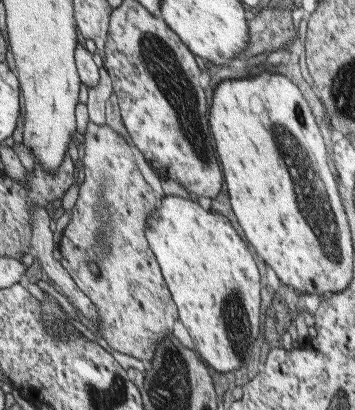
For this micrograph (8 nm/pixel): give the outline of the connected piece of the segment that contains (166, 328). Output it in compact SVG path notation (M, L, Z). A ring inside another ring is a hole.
M89 122L86 125L83 146L86 146L84 164L88 164L88 179L79 186L78 196L71 209L70 220L62 232L57 249L61 259L59 263L76 286L90 299L95 306L99 320L96 331L112 350L132 356L138 360L151 360L152 352L160 340L172 335L172 326L180 322L179 312L172 302L172 294L168 294L164 276L160 276L160 266L156 256L150 252L144 234L147 233L146 218L152 209L160 206L160 194L148 185L148 174L140 170L144 166L144 154L124 138L116 130L107 125ZM87 262L94 262L99 268L96 274L91 273Z

